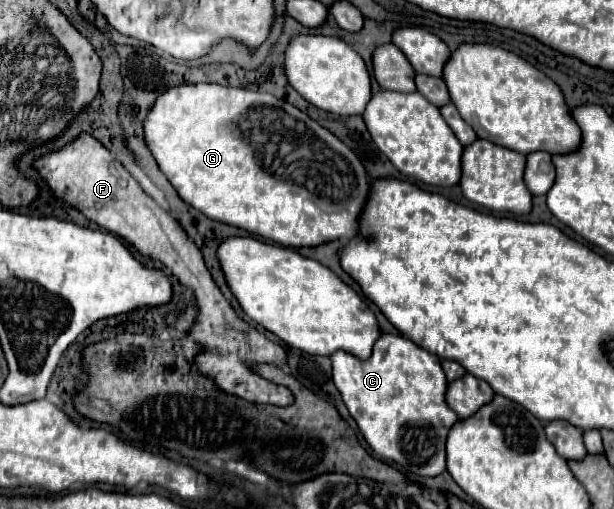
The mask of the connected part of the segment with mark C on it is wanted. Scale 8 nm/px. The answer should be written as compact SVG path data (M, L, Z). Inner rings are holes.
M381 333L369 359L359 359L345 351L335 351L329 359L333 365L335 387L339 389L351 417L357 421L365 441L381 459L395 461L409 473L423 477L435 477L445 471L445 439L451 425L459 421L459 415L445 403L447 379L437 355L421 349L403 335Z

